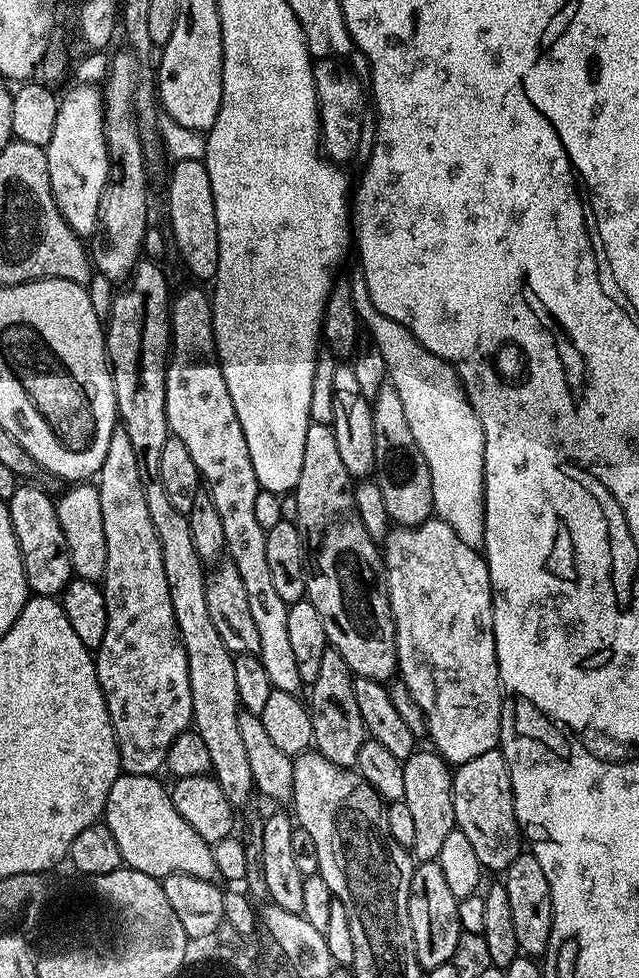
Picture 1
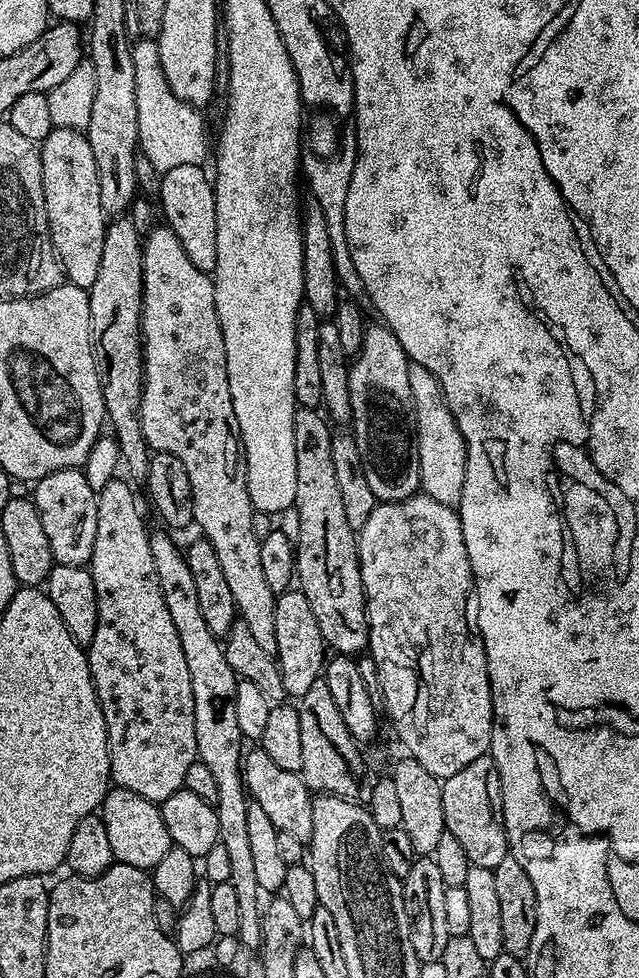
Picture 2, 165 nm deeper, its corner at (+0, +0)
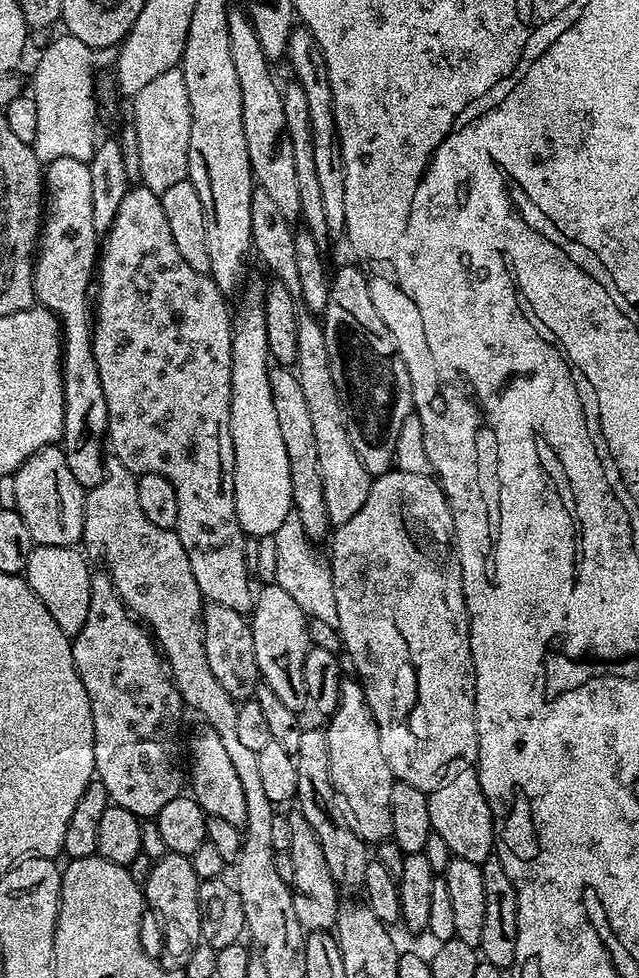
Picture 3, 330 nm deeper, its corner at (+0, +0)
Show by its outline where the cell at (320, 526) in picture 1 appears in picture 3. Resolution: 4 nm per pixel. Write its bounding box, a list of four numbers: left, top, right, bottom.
[268,366,330,541]

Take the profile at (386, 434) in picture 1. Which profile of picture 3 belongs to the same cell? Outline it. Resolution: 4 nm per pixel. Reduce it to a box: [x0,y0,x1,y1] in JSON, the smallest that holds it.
[322,263,413,478]

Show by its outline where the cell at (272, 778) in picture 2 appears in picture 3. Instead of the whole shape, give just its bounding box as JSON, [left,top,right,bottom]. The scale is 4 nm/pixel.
[287,810,337,932]

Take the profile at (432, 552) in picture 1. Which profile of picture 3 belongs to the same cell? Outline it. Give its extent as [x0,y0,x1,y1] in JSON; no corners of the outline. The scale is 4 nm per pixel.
[330,470,480,793]

